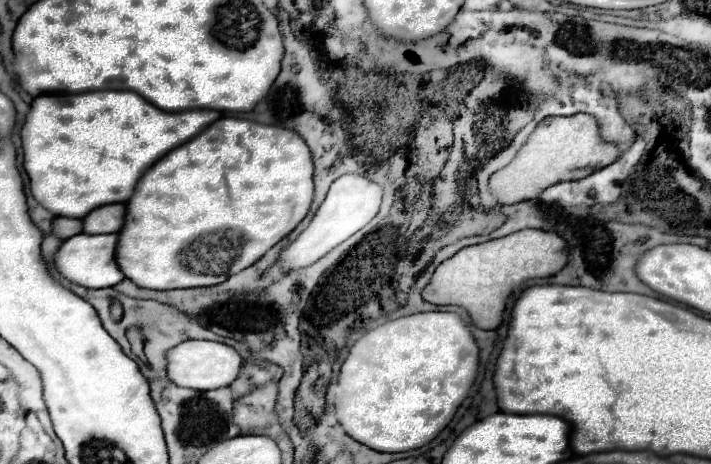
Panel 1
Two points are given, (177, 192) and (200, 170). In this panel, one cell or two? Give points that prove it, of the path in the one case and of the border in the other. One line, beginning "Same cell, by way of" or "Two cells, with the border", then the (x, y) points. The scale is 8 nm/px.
Same cell, by way of (189, 183)

